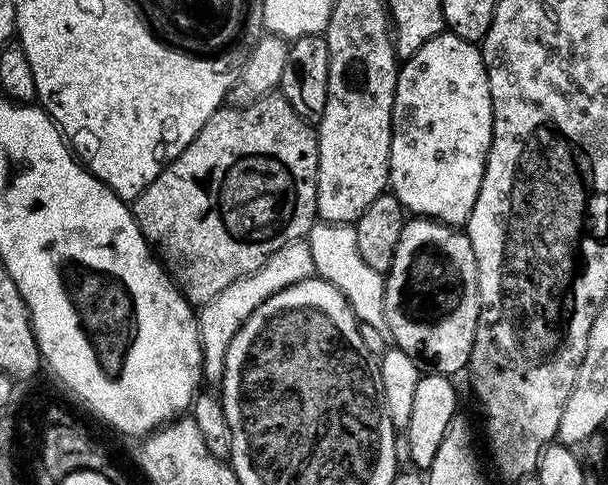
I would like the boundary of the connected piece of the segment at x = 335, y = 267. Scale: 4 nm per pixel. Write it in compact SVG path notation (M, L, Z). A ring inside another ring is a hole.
M318 221L307 235L307 243L314 257L317 276L334 283L346 295L351 303L357 320L363 324L377 328L382 339L393 344L390 325L386 323L384 315L384 278L372 267L367 266L358 252L357 233L355 226L336 225Z

